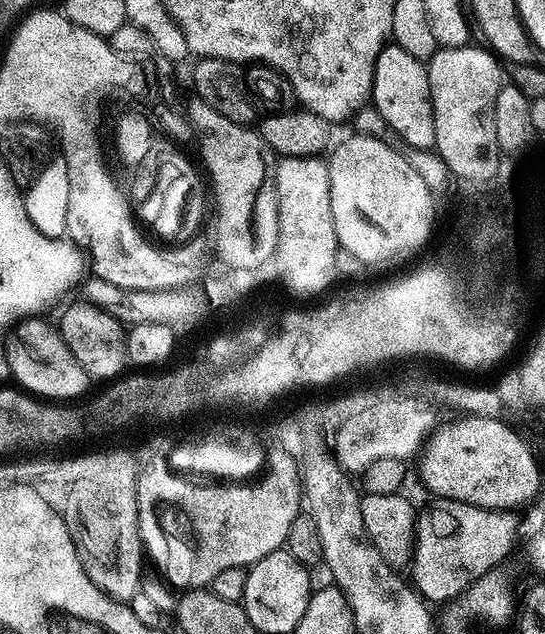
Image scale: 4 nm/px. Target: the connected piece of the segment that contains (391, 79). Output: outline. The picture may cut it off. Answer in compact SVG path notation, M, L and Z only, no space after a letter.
M394 43L385 44L374 67L370 101L381 113L388 129L396 132L407 148L431 150L435 146L432 96L425 62L414 59Z

